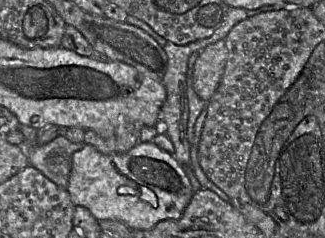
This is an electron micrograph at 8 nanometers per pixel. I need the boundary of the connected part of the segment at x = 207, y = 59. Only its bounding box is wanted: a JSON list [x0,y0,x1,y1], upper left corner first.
[193,39,228,102]

